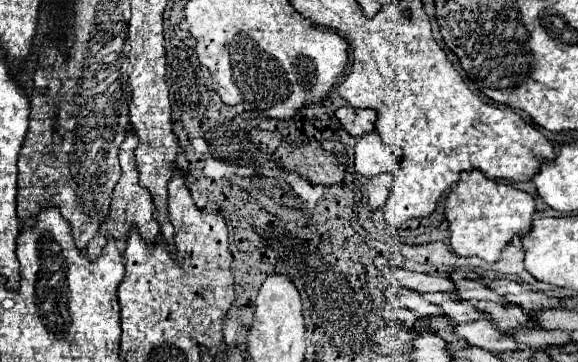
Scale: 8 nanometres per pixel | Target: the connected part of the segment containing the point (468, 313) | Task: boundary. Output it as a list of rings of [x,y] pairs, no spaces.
[[[426,293],[424,299],[434,303],[434,305],[440,305],[442,313],[456,323],[466,323],[472,319],[484,317],[484,315],[480,315],[480,311],[474,309],[474,305],[470,301],[458,299],[454,293]]]

